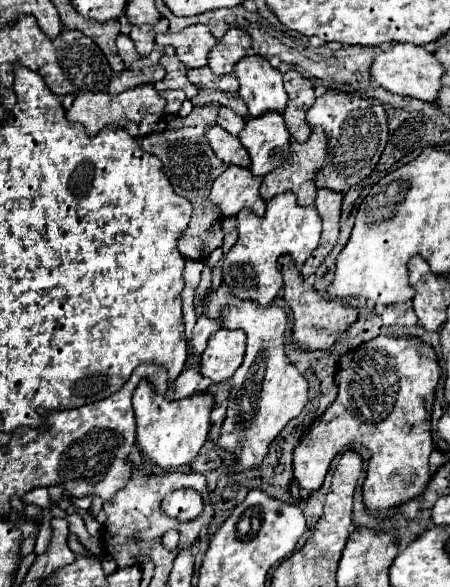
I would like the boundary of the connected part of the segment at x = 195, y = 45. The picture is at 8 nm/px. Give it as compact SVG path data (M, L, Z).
M197 24L181 30L179 34L157 34L157 44L173 46L177 58L185 66L201 68L207 66L207 56L211 48L217 44L217 40L209 32L209 26Z

